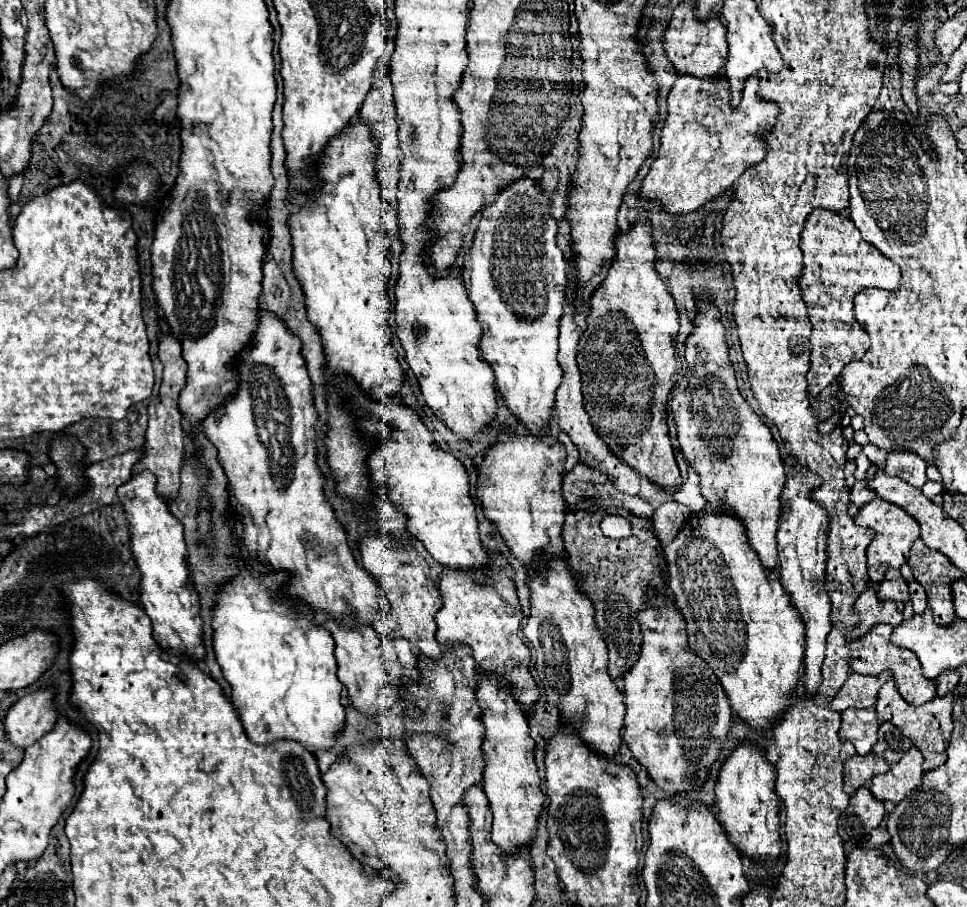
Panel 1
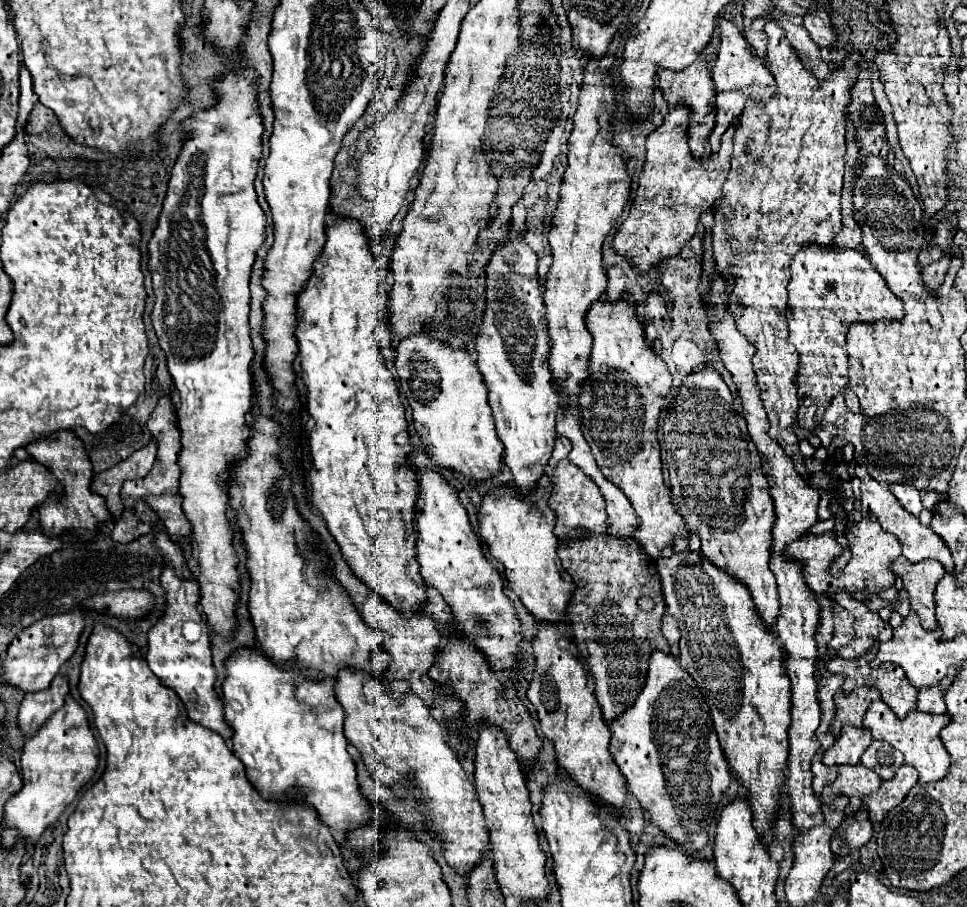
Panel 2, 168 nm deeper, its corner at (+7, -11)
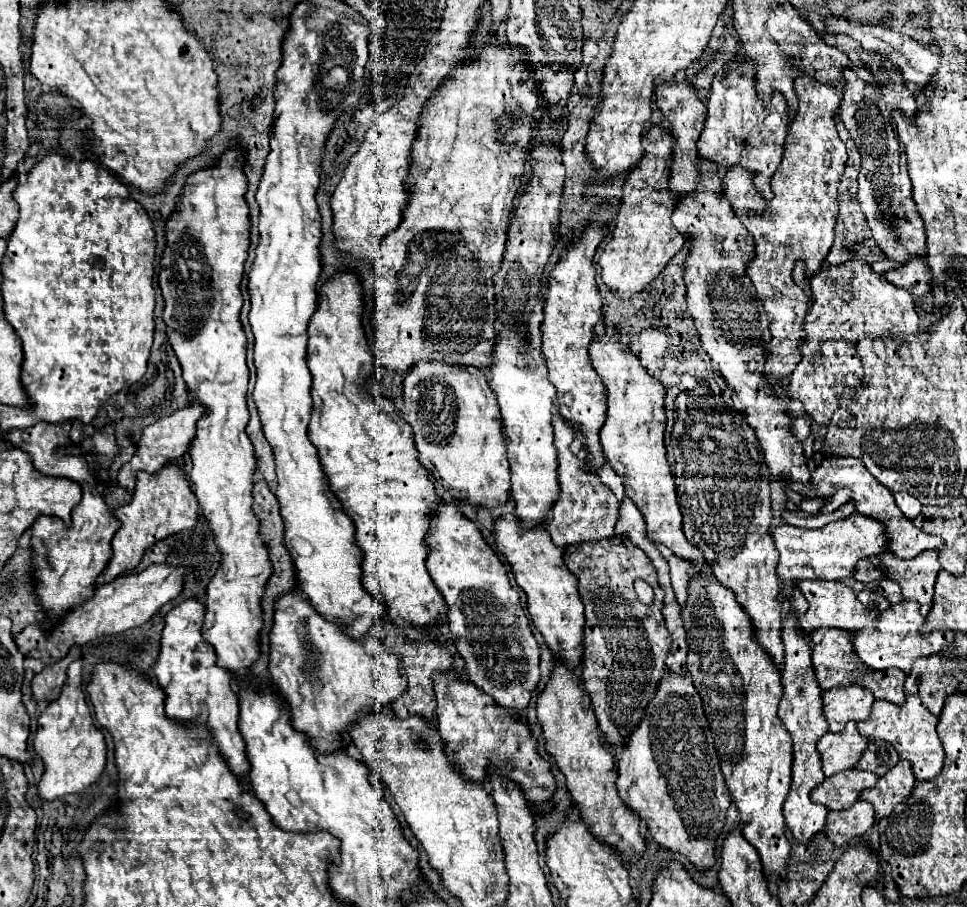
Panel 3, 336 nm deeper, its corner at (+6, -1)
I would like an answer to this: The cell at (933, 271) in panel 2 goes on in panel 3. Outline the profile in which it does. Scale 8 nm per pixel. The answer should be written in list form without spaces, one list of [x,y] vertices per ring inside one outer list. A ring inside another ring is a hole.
[[[913,258],[907,264],[899,266],[897,270],[891,270],[885,274],[885,278],[899,286],[909,290],[915,298],[925,298],[931,292],[931,270],[925,264],[923,258]]]

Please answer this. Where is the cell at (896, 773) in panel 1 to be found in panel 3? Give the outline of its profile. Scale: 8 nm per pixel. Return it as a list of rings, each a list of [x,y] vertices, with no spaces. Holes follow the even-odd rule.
[[[899,760],[899,764],[893,766],[883,778],[879,778],[873,788],[863,790],[861,798],[869,800],[875,806],[875,818],[881,820],[889,816],[893,808],[911,794],[913,784],[915,776],[911,764],[907,760]]]

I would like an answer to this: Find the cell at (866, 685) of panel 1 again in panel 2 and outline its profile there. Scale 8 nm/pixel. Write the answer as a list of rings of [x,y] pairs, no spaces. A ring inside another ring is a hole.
[[[854,688],[854,692],[846,694],[836,694],[834,696],[834,724],[830,726],[830,730],[834,734],[838,734],[842,730],[844,724],[854,724],[854,726],[862,726],[866,708],[874,702],[880,700],[880,692],[876,688]]]

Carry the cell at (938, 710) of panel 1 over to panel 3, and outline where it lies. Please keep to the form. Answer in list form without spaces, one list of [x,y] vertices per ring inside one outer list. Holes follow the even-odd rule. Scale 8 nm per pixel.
[[[909,696],[903,706],[895,706],[887,700],[877,700],[873,704],[871,718],[865,722],[859,722],[857,730],[863,736],[873,736],[873,738],[891,742],[895,746],[895,750],[899,752],[899,756],[911,762],[913,774],[917,780],[933,780],[943,770],[943,762],[945,762],[945,752],[943,752],[941,740],[935,732],[937,722],[939,722],[939,718],[935,714],[931,714],[919,702],[917,696]]]

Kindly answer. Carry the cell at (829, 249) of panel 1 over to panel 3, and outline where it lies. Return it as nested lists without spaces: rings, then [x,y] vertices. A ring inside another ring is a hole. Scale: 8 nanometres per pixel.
[[[849,260],[837,266],[827,266],[815,274],[805,274],[805,262],[795,262],[793,280],[811,292],[811,308],[807,310],[803,330],[807,338],[801,340],[799,352],[801,362],[789,376],[789,396],[803,402],[805,412],[813,422],[827,426],[839,402],[859,386],[863,378],[861,358],[855,344],[861,336],[889,338],[909,336],[919,330],[919,316],[915,310],[913,296],[893,286],[885,276],[875,274],[873,268],[863,260]]]

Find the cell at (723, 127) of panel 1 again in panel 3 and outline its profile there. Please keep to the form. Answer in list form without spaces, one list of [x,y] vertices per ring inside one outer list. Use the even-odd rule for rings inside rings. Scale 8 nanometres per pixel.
[[[653,126],[645,134],[643,144],[645,154],[629,174],[623,188],[623,204],[611,230],[613,238],[605,244],[599,258],[603,282],[617,290],[619,298],[629,298],[631,294],[641,292],[685,244],[685,234],[679,234],[671,222],[671,214],[681,198],[681,194],[675,194],[669,188],[675,138],[669,128]]]

